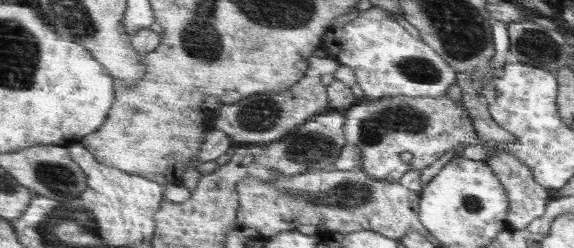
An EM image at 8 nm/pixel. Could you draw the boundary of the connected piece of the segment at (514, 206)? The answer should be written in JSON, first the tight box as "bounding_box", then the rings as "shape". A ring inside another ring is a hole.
{"bounding_box":[480,144,552,230],"shape":[[[480,144],[487,146],[492,151],[492,155],[484,162],[491,166],[492,172],[499,178],[499,181],[503,183],[504,189],[507,190],[509,202],[508,214],[506,216],[507,222],[514,229],[524,230],[528,228],[528,225],[530,225],[532,221],[539,220],[540,217],[544,216],[547,205],[550,204],[551,201],[552,190],[536,182],[531,167],[516,158],[504,145]]]}

